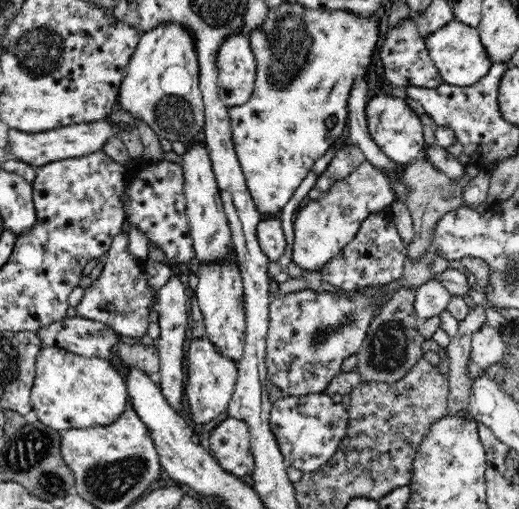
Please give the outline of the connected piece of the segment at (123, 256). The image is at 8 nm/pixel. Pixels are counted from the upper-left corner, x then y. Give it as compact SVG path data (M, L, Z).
M119 232L113 238L110 249L106 252L107 259L101 274L84 290L85 293L75 310L77 316L105 323L122 335L123 339L137 341L147 334L151 309L157 295L148 287L141 259L127 251L128 244L129 237L126 232Z

